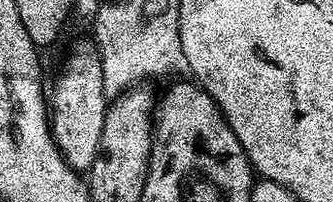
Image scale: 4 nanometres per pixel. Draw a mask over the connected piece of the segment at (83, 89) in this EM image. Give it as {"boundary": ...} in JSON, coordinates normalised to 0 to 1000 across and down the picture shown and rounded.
{"boundary":[[[276,198],[222,213],[204,267],[204,307],[183,317],[180,371],[168,411],[150,426],[156,683],[216,842],[261,851],[276,837],[306,713],[306,614],[318,614],[327,500],[306,416],[297,223]]]}

